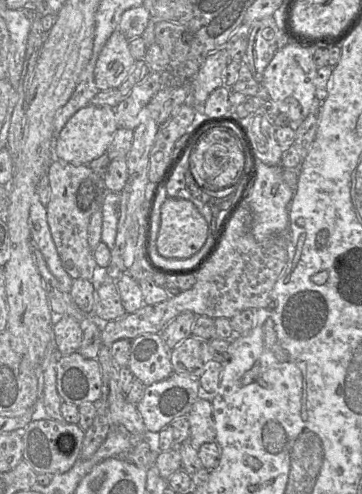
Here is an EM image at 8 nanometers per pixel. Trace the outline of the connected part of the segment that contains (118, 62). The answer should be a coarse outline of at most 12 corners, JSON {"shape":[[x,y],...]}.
{"shape":[[115,30],[97,59],[100,91],[117,89],[136,59]]}

